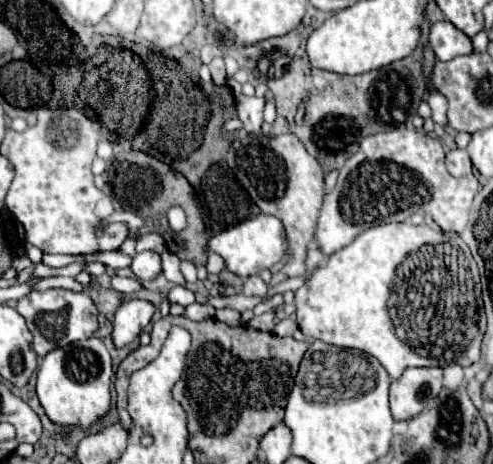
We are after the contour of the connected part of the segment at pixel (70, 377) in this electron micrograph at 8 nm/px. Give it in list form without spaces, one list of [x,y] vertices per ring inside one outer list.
[[[97,337],[55,349],[43,357],[37,373],[37,395],[47,417],[61,427],[89,429],[111,409],[111,355]]]

